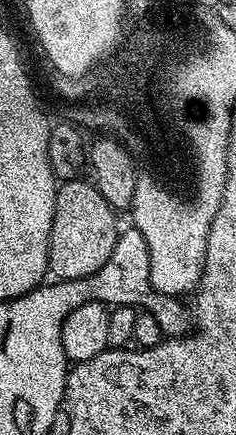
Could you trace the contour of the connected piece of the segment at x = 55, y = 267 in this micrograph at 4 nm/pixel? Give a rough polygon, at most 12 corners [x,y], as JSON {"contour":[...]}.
{"contour":[[64,181],[55,198],[48,275],[95,274],[111,258],[118,213],[96,184]]}

